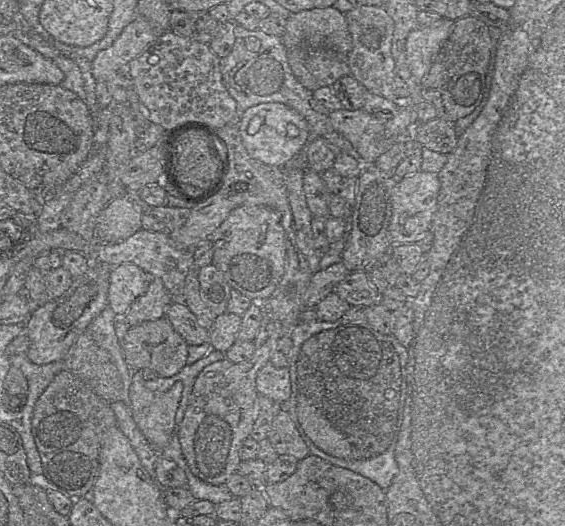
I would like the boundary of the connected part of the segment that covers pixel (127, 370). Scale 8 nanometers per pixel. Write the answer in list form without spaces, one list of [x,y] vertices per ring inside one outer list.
[[[107,306],[88,326],[86,333],[94,342],[109,352],[121,375],[121,401],[129,405],[129,389],[132,383],[133,370],[127,365],[119,340],[115,332],[115,324],[119,317]]]

